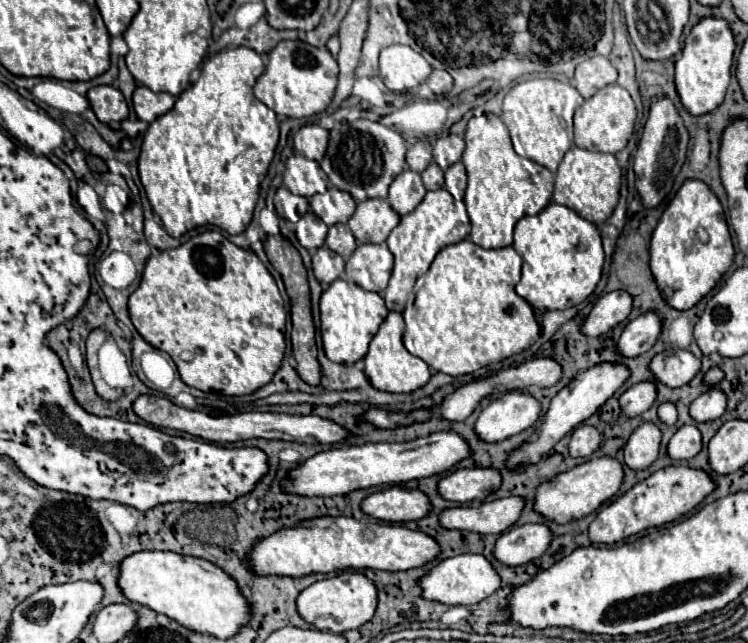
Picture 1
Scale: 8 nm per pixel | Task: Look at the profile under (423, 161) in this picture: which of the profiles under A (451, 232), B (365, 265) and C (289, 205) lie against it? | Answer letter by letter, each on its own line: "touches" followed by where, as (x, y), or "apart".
A: apart
B: apart
C: apart

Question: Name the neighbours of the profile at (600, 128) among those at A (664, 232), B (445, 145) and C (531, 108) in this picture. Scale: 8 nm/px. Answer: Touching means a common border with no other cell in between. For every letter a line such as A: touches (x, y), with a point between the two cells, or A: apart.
A: apart
B: apart
C: touches (572, 122)

